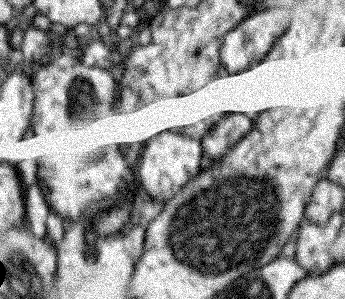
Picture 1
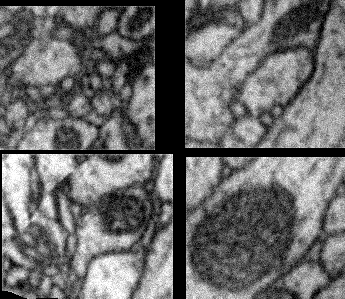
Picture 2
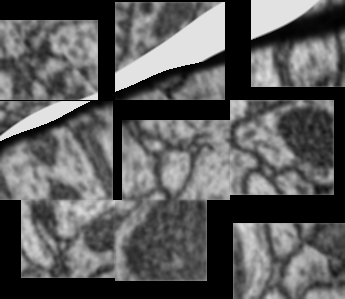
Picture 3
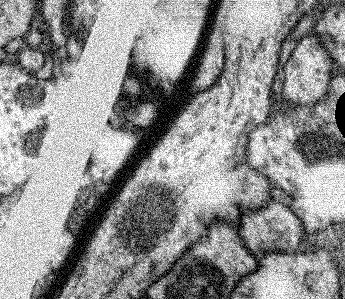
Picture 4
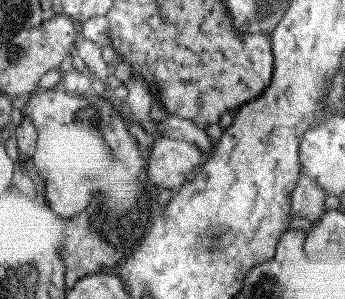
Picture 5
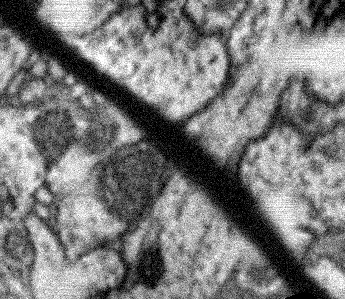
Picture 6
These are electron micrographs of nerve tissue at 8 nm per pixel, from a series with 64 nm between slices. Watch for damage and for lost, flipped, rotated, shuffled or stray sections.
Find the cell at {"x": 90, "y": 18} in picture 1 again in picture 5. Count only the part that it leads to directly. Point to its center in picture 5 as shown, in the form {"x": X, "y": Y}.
{"x": 32, "y": 54}

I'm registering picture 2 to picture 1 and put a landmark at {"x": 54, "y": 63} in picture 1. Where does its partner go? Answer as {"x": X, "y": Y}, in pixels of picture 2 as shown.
{"x": 36, "y": 121}

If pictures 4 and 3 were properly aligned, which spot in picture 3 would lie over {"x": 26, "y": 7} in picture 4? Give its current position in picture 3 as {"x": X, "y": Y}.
{"x": 4, "y": 79}

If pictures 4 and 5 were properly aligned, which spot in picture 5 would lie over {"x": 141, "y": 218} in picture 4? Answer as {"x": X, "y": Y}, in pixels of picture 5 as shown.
{"x": 206, "y": 241}

